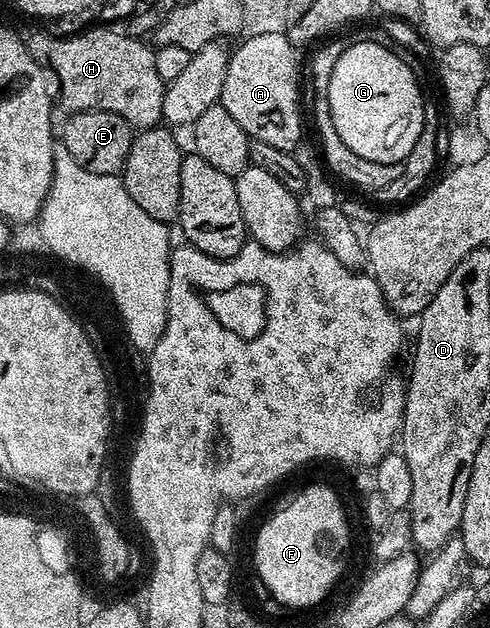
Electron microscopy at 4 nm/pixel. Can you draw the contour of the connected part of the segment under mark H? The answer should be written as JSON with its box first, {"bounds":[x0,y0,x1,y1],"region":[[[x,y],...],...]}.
{"bounds":[26,26,167,131],"region":[[[99,26],[85,31],[80,38],[35,34],[26,43],[36,58],[45,60],[57,83],[58,105],[60,102],[67,114],[86,110],[117,112],[136,131],[149,130],[164,121],[162,104],[167,86],[161,72],[157,72],[155,50],[147,47],[144,39],[130,38],[122,29],[106,30]]]}

